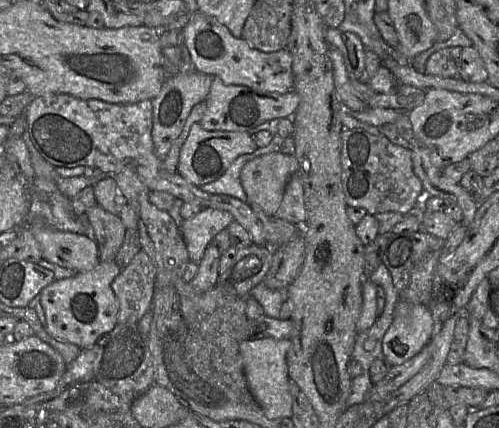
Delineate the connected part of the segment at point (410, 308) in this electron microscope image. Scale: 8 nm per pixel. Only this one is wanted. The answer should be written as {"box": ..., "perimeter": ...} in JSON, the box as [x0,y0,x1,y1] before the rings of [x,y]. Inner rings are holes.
{"box":[383,299,433,366],"perimeter":[[[399,299],[392,324],[383,338],[383,359],[391,366],[398,366],[414,357],[430,342],[433,325],[427,305]]]}

